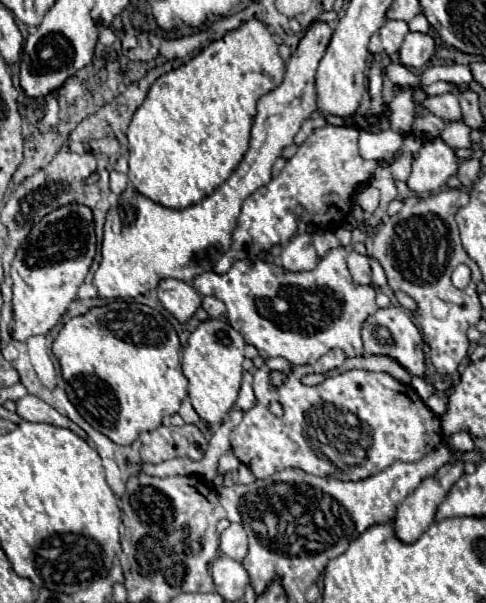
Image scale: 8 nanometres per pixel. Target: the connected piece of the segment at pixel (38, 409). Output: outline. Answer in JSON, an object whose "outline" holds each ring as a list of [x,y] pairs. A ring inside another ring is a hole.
{"outline":[[[27,394],[25,398],[17,400],[17,414],[19,414],[23,420],[29,420],[29,422],[47,422],[47,424],[53,424],[53,426],[69,428],[69,430],[73,430],[77,436],[81,436],[83,440],[89,442],[89,436],[87,436],[75,422],[71,422],[67,416],[59,414],[57,410],[53,410],[49,404],[41,402],[41,398],[37,398],[37,396]]]}

